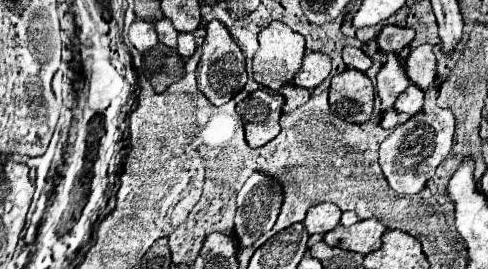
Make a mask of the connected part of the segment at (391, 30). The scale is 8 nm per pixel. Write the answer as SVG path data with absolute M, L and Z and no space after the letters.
M384 26L378 34L378 48L382 52L400 52L414 40L412 28L400 28L400 26Z

